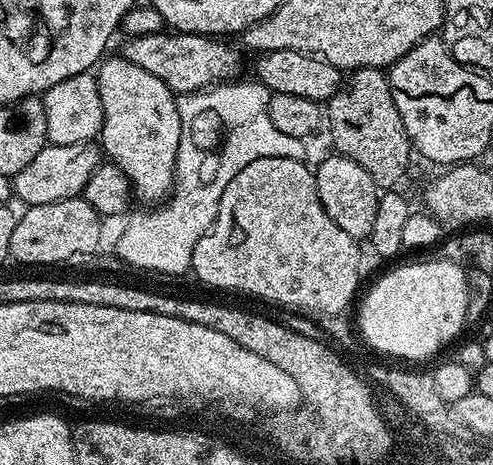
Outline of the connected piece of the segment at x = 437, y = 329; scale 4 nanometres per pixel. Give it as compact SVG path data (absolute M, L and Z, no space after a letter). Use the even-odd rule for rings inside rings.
M415 261L412 265L399 265L391 269L367 294L364 292L363 306L359 309L357 329L379 353L388 353L391 357L408 357L419 361L422 357L431 357L442 345L447 345L467 321L467 269L451 261Z

